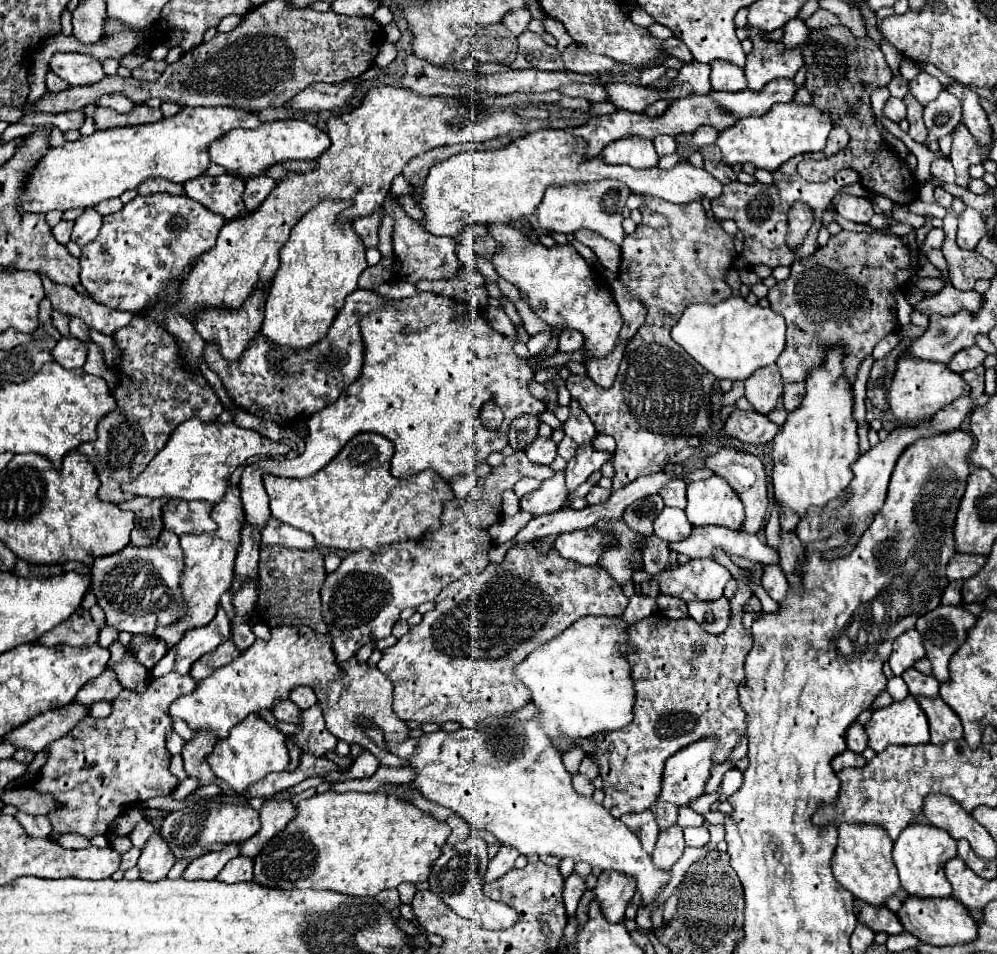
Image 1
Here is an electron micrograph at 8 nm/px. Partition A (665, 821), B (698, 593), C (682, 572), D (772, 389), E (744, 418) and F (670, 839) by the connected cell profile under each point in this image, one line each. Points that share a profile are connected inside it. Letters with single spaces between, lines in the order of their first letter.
A
B C
D
E
F

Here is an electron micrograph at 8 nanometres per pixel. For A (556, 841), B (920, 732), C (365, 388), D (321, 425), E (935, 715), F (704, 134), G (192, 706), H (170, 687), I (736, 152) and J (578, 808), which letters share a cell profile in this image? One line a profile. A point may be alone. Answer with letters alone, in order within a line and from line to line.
A J
B
C D
E
F
G
H
I

